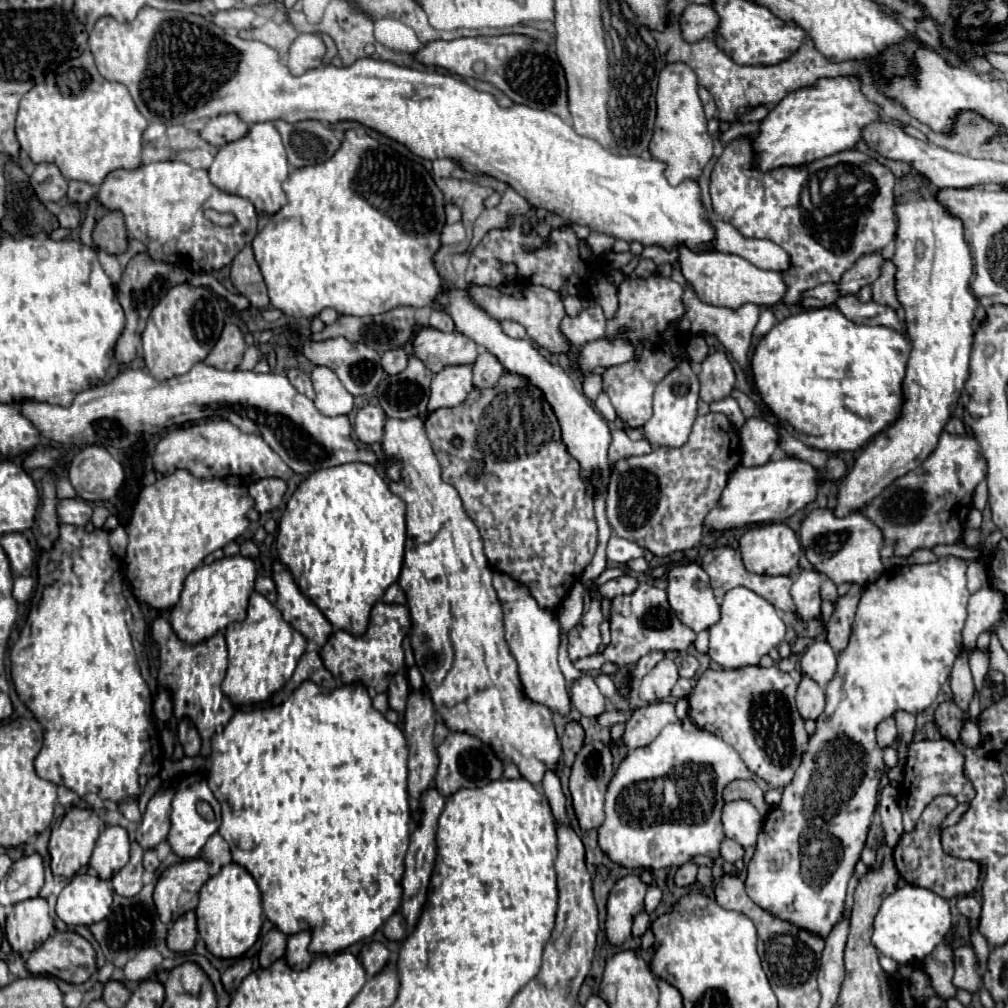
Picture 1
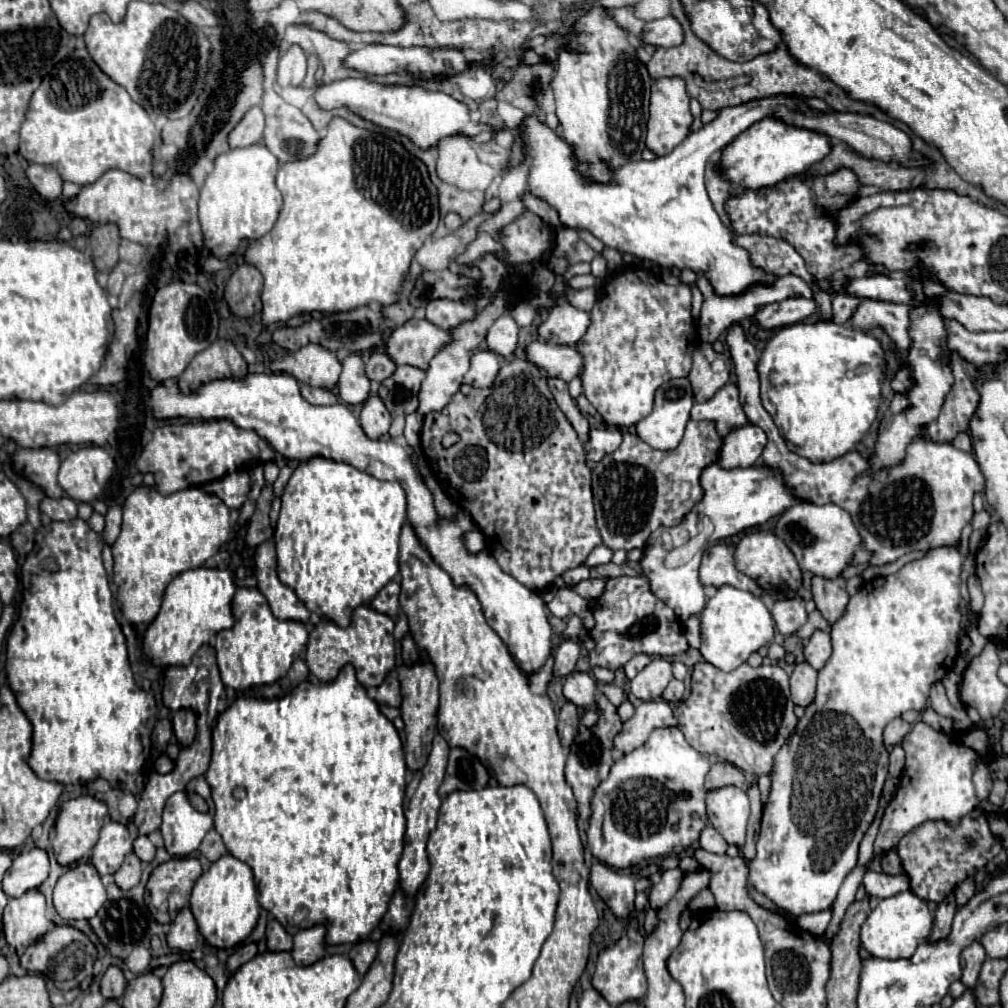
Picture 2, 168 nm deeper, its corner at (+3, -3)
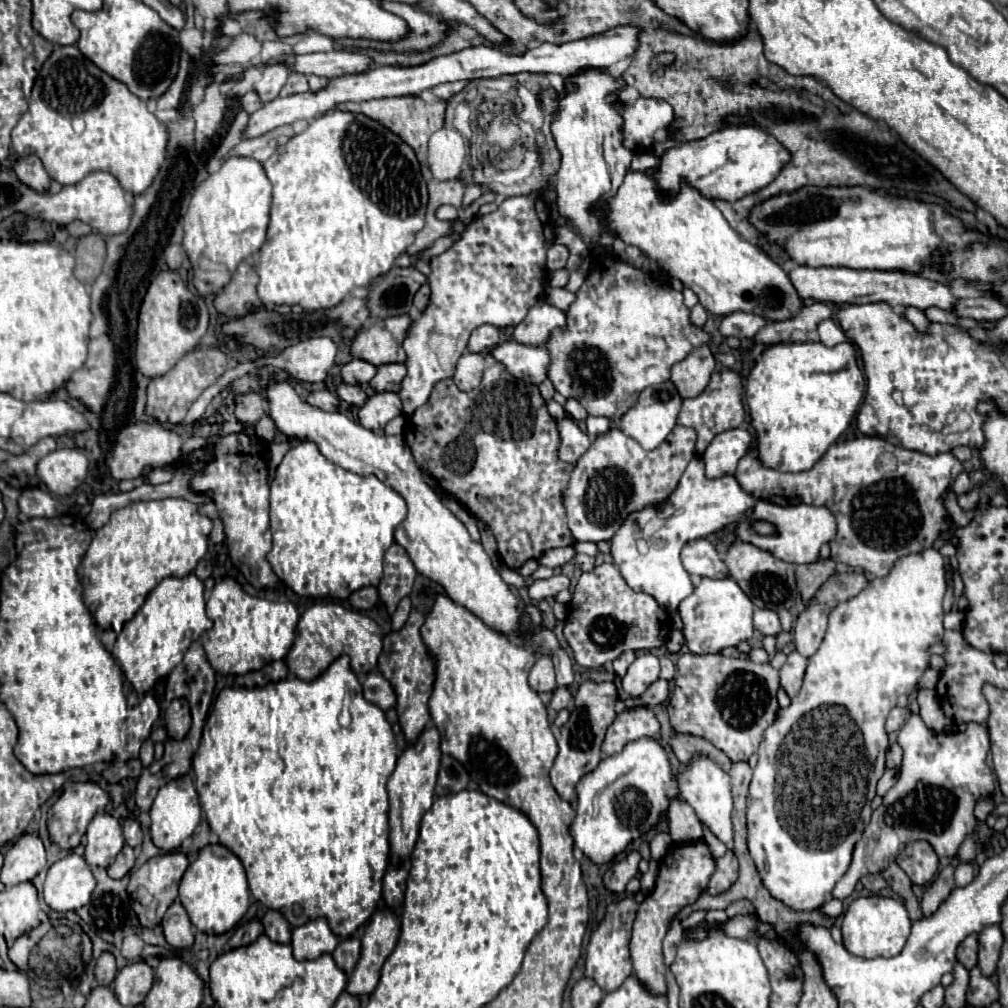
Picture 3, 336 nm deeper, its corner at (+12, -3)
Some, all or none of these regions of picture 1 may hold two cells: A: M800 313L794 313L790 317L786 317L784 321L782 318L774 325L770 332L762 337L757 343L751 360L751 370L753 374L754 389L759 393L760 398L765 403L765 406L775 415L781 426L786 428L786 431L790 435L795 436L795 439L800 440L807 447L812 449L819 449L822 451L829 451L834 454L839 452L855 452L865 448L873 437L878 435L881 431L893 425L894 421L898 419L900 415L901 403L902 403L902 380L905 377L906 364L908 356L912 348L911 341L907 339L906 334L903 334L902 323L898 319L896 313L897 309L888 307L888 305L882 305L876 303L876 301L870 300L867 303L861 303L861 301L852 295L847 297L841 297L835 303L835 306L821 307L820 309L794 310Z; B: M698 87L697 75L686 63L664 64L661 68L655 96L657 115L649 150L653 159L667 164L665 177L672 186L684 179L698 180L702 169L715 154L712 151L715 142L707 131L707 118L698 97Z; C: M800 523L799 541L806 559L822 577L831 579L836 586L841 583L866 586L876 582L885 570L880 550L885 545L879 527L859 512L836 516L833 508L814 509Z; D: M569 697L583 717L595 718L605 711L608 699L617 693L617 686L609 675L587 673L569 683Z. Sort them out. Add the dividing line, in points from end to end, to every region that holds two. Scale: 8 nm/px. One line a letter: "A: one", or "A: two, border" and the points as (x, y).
A: two, border (835, 305), (848, 319), (854, 322), (889, 326), (901, 332)
B: one
C: one
D: two, border (595, 675), (595, 684), (607, 699)

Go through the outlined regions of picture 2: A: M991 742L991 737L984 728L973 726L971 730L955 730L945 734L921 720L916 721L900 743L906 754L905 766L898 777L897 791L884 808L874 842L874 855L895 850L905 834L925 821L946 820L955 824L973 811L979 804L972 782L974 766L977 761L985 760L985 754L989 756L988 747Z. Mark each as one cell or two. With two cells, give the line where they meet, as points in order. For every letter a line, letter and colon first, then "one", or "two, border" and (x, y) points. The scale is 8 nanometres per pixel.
A: one

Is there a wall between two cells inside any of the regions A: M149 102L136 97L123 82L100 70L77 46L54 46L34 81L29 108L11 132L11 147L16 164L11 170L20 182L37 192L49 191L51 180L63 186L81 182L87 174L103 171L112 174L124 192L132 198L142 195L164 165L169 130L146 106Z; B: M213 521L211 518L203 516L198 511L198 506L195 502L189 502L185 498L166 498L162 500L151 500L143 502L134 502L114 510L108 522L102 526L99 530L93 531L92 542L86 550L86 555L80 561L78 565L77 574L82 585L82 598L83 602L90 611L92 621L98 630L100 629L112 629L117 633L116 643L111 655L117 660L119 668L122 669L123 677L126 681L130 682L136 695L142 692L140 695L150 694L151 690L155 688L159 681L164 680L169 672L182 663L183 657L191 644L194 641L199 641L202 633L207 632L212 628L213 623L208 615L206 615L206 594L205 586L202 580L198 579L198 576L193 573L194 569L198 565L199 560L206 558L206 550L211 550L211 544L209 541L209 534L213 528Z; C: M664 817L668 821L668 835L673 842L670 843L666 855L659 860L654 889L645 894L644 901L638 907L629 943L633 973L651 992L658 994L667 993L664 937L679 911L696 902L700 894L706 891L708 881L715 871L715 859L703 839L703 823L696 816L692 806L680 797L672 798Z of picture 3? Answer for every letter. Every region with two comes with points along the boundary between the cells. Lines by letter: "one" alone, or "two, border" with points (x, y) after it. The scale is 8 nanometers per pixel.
A: two, border (16, 157), (33, 153), (39, 159), (51, 179)
B: two, border (192, 573), (162, 579), (147, 594), (119, 633)
C: two, border (703, 839), (679, 843), (673, 842)

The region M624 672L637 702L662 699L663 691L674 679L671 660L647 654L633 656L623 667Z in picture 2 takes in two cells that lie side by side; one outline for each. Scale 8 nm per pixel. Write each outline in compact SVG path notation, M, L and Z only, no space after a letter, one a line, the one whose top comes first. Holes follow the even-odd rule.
M637 654L626 662L625 667L623 667L622 673L625 672L627 674L626 680L630 682L633 680L635 676L637 676L638 672L641 672L645 666L649 665L652 660L652 657L647 654Z
M652 657L649 665L645 666L637 676L628 682L637 702L655 701L662 699L663 691L673 680L671 660L665 657Z

